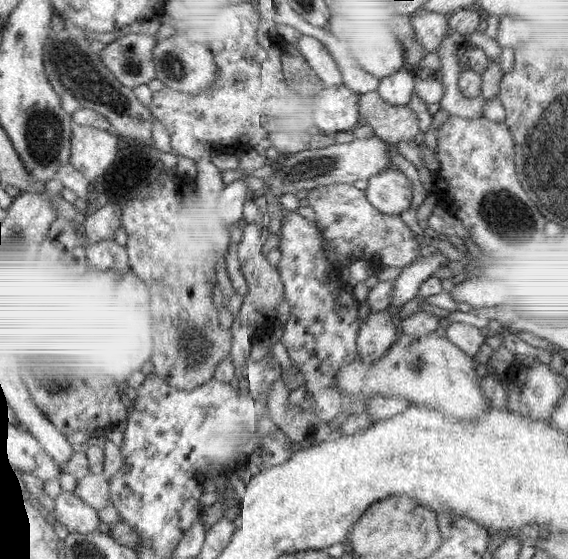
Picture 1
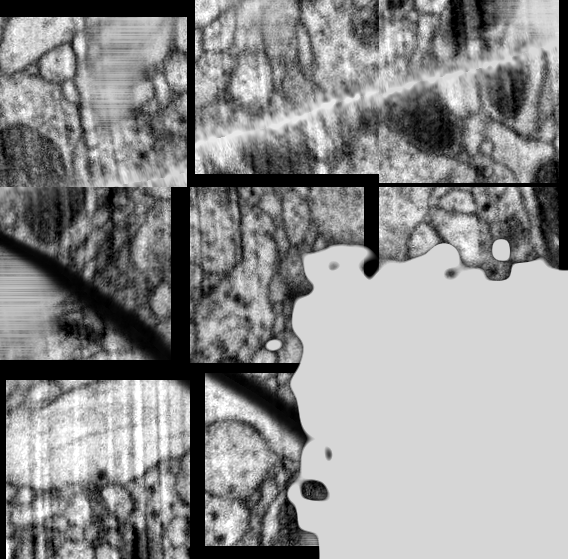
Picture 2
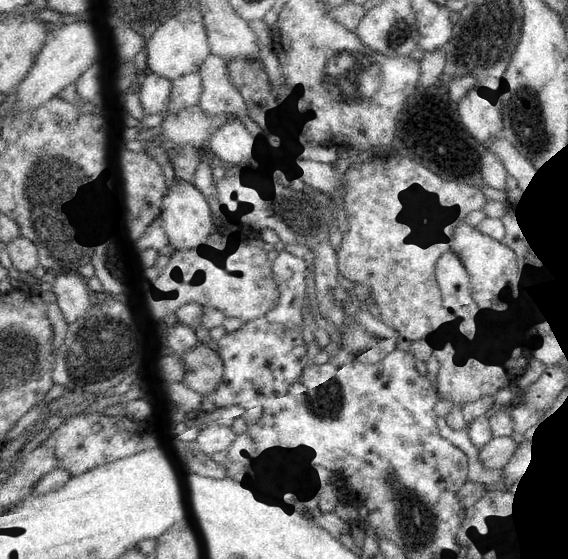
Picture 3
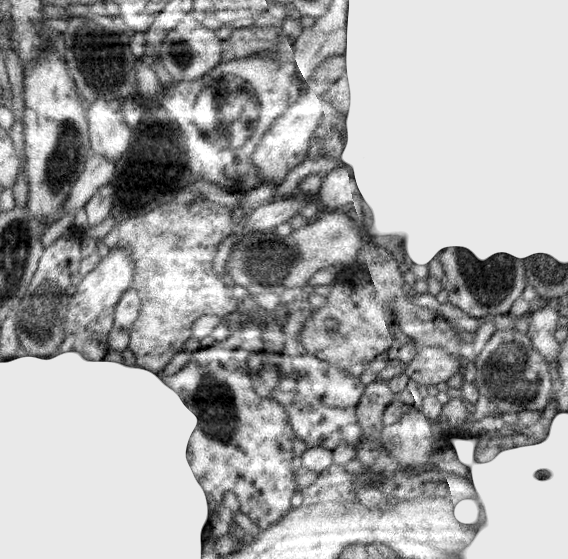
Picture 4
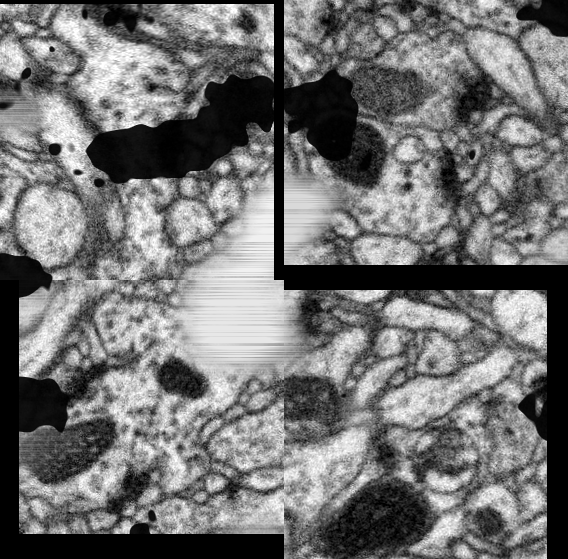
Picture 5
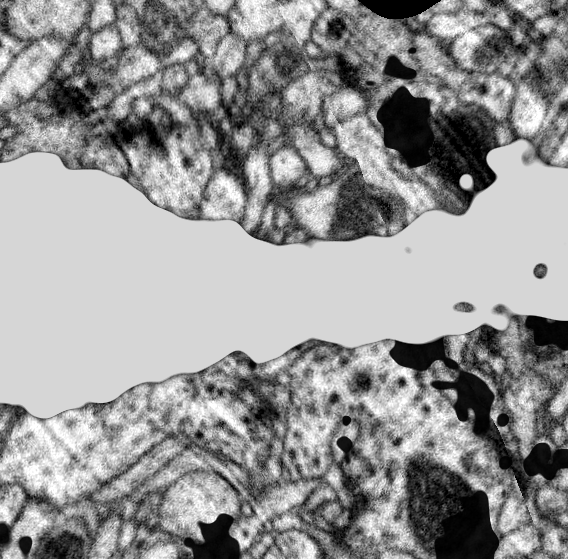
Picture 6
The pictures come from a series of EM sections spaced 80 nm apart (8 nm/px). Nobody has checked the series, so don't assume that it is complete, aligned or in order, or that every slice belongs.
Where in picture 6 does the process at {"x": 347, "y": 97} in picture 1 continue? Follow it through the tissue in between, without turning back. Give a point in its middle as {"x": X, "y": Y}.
{"x": 288, "y": 169}

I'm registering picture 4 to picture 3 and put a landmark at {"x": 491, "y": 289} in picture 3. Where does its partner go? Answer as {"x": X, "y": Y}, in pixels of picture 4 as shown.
{"x": 85, "y": 326}

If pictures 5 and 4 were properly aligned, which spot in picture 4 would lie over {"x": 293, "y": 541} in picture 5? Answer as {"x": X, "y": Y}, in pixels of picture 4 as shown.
{"x": 121, "y": 237}

